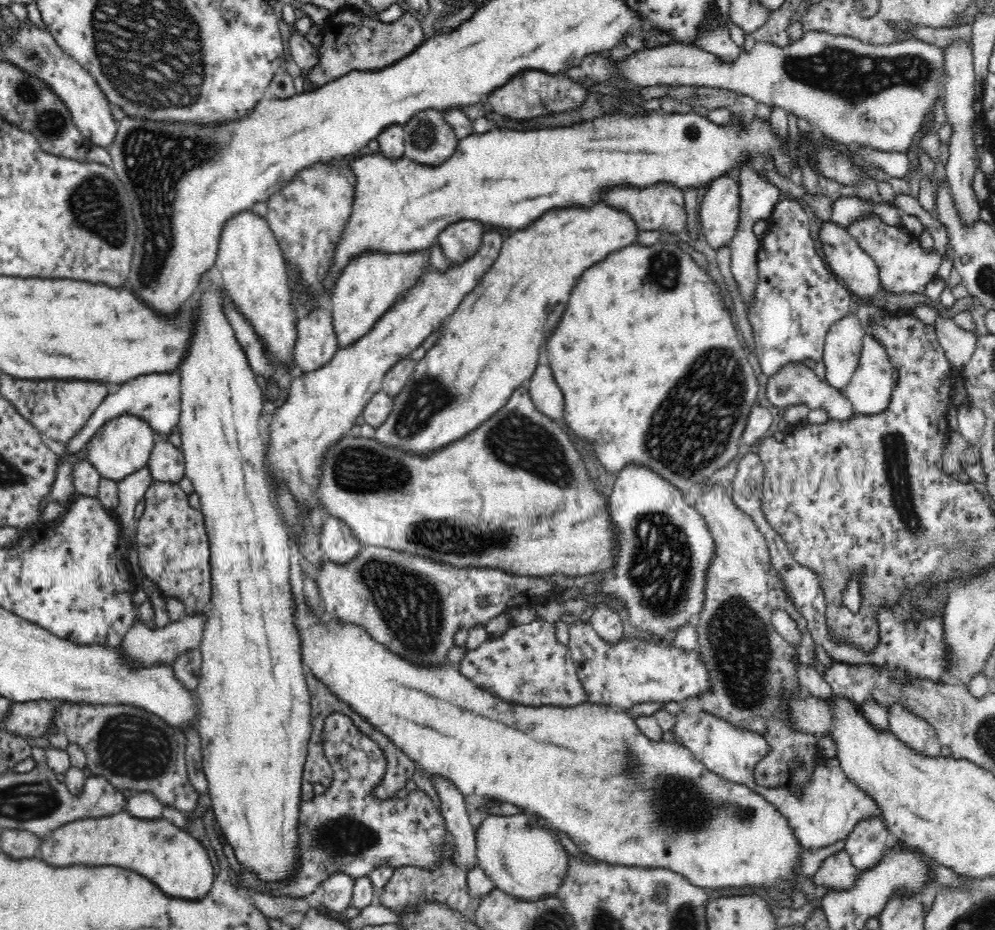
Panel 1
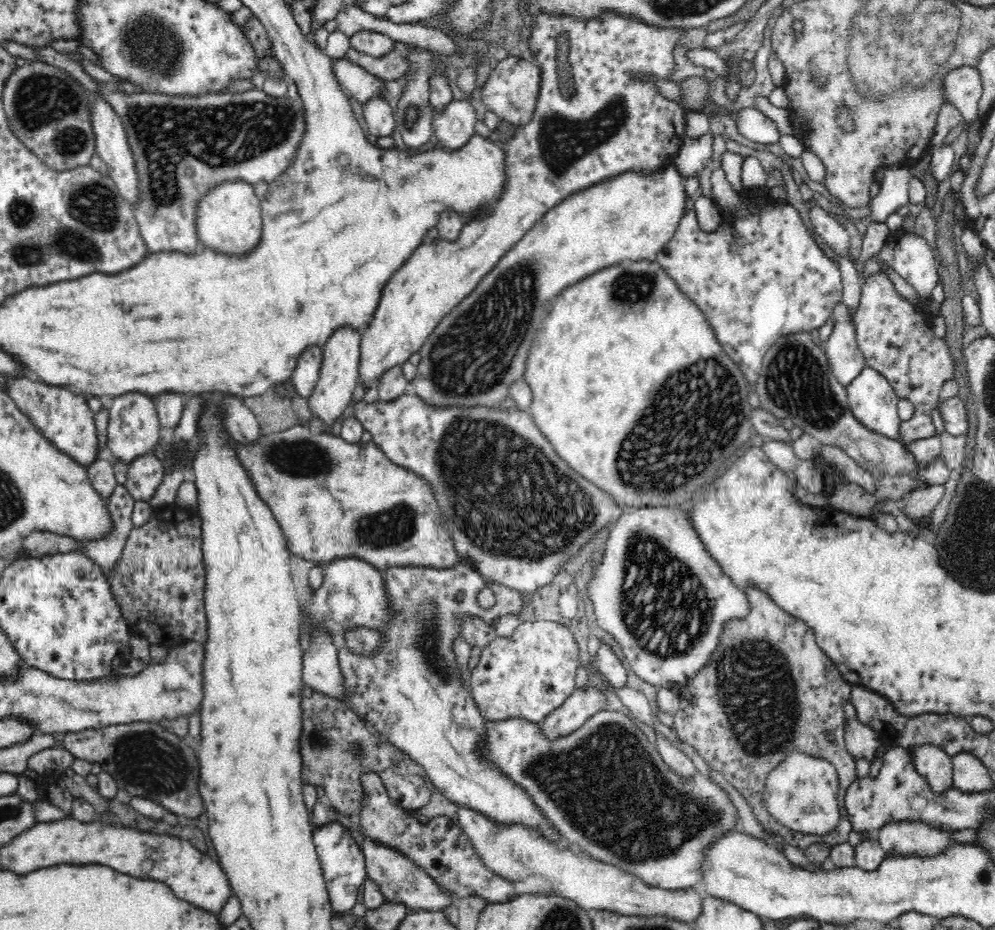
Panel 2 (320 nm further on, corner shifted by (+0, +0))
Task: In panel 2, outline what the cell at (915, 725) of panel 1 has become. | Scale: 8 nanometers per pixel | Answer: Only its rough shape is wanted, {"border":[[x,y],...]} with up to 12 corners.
{"border":[[934,744],[910,747],[910,760],[934,791],[953,786],[952,757]]}

